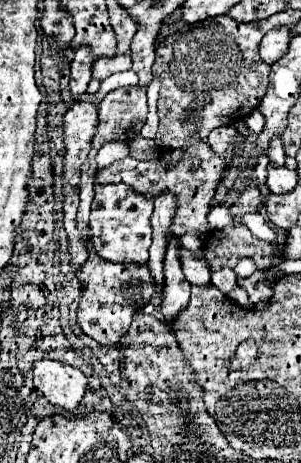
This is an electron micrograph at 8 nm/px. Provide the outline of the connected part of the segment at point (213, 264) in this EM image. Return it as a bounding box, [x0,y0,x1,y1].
[204,226,274,270]

